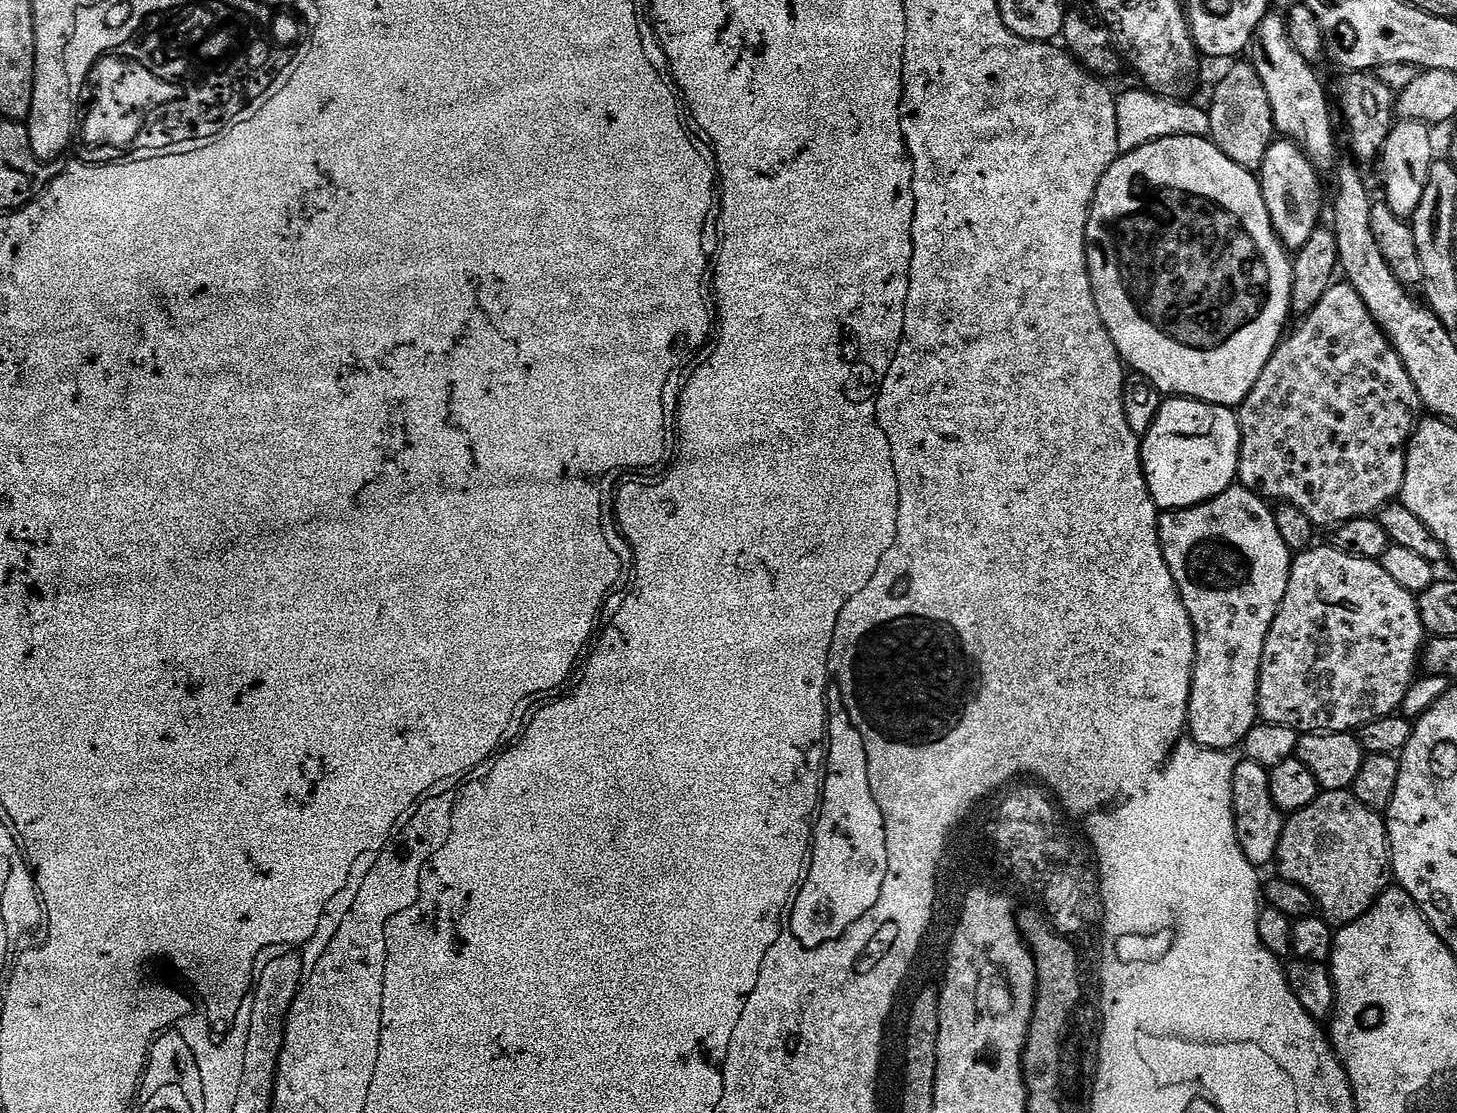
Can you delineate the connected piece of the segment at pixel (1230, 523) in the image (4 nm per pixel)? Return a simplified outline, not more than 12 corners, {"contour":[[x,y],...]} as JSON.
{"contour":[[1233,486],[1164,510],[1160,549],[1196,631],[1187,731],[1258,723],[1262,650],[1293,553]]}

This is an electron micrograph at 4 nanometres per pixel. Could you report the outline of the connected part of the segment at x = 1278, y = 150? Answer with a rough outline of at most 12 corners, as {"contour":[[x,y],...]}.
{"contour":[[1287,138],[1268,147],[1260,189],[1290,250],[1321,227],[1321,173]]}

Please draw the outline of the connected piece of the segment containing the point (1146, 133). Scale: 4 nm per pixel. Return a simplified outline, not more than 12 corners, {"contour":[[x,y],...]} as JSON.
{"contour":[[1151,90],[1116,96],[1118,146],[1208,138],[1207,111]]}

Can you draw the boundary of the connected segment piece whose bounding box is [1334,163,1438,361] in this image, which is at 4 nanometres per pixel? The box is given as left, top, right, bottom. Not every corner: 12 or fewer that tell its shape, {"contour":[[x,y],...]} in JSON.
{"contour":[[1339,165],[1340,268],[1401,361],[1438,318],[1400,285],[1372,229],[1373,197]]}

